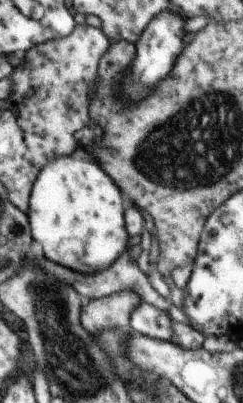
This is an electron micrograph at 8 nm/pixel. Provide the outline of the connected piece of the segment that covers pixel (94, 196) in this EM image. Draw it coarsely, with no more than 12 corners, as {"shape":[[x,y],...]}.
{"shape":[[94,160],[38,173],[26,216],[48,260],[91,275],[127,252],[124,194]]}

